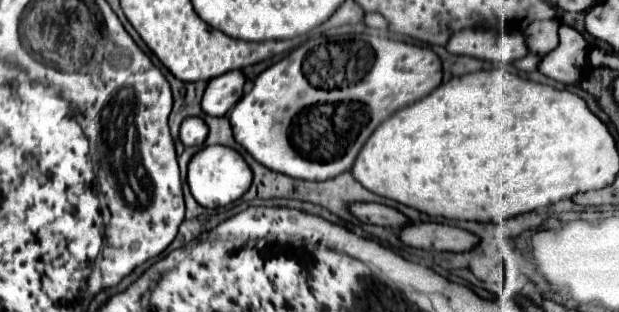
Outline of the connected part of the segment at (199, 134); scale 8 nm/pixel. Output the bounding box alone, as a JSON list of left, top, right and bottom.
[180,116,208,146]

